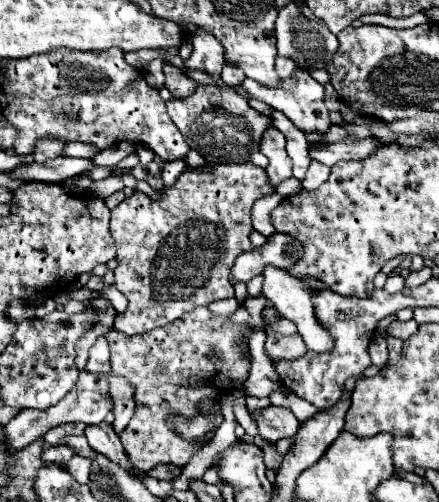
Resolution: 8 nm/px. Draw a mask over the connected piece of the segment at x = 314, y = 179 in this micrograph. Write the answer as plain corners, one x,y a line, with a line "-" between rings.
312,162
308,172
306,172
306,178
302,180
302,188
316,190
316,188
320,188
328,180
328,176
330,176
330,168
328,166
324,166
320,162

